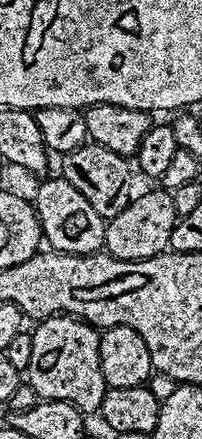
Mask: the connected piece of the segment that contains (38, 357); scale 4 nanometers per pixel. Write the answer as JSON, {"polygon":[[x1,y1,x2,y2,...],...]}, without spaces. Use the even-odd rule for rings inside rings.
{"polygon":[[65,314,50,316,33,329,32,362,24,376,39,400,59,400,76,406,83,414,97,413,106,393,104,374,100,370,100,332,94,325]]}

